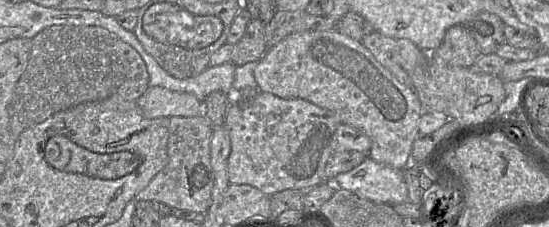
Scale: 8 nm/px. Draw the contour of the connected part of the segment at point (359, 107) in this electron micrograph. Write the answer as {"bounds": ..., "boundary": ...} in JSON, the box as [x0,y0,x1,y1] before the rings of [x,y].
{"bounds":[254,30,423,169],"boundary":[[[338,30],[294,33],[267,49],[254,69],[254,78],[260,92],[271,93],[283,99],[300,98],[321,108],[339,113],[341,122],[366,134],[371,147],[368,157],[398,169],[411,164],[413,142],[419,134],[418,120],[423,106],[411,86],[401,83],[359,41]]]}

